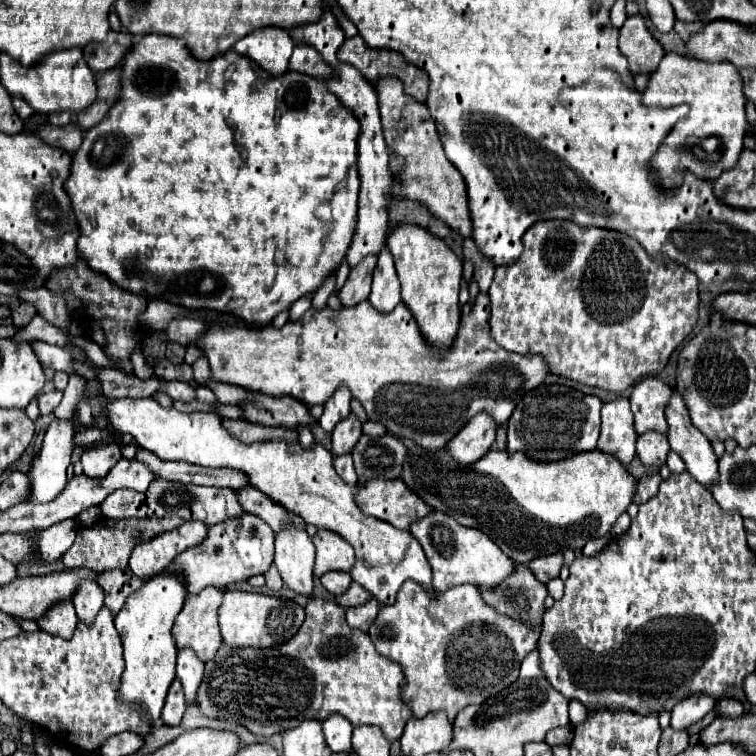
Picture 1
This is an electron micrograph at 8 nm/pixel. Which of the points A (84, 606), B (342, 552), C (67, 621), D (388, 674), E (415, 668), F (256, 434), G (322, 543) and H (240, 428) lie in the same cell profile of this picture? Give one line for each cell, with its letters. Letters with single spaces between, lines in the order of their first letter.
A
B G
C
D
E
F H

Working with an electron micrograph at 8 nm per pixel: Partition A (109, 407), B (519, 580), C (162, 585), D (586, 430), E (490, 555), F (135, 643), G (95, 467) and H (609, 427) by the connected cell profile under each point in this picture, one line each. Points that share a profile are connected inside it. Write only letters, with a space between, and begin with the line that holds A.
A
B
C F
D
E
G
H

